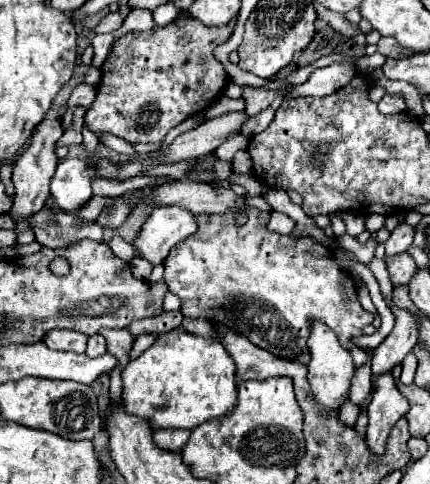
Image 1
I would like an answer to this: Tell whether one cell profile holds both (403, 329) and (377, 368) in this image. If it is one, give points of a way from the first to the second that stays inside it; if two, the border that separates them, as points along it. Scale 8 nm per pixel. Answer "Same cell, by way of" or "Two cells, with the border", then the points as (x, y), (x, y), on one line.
Same cell, by way of (388, 364)

